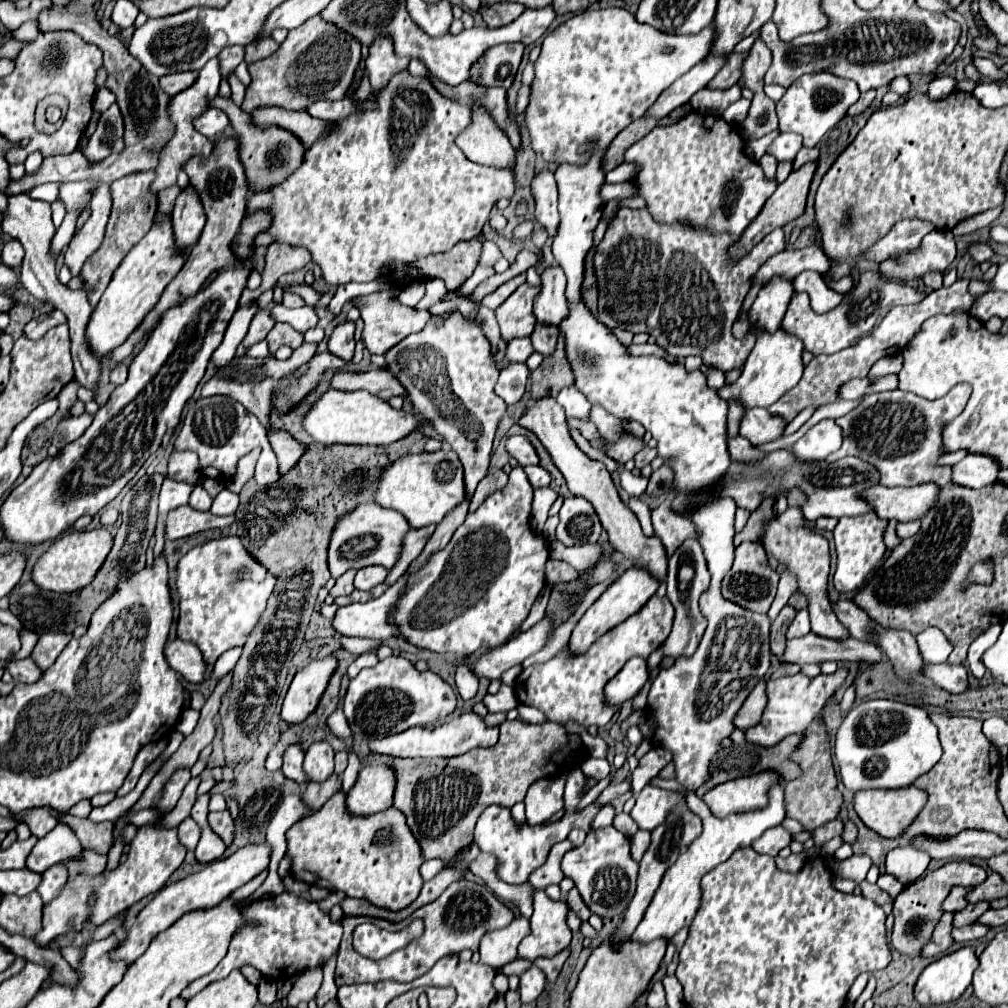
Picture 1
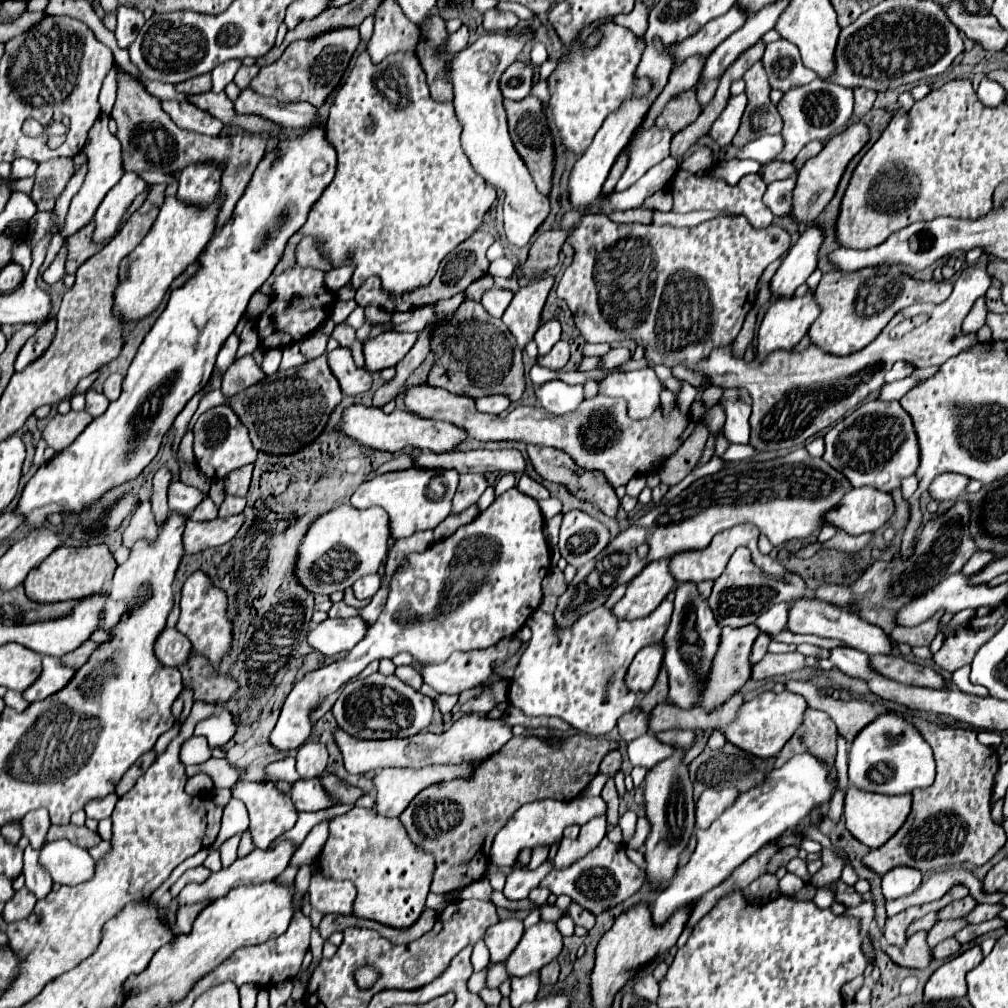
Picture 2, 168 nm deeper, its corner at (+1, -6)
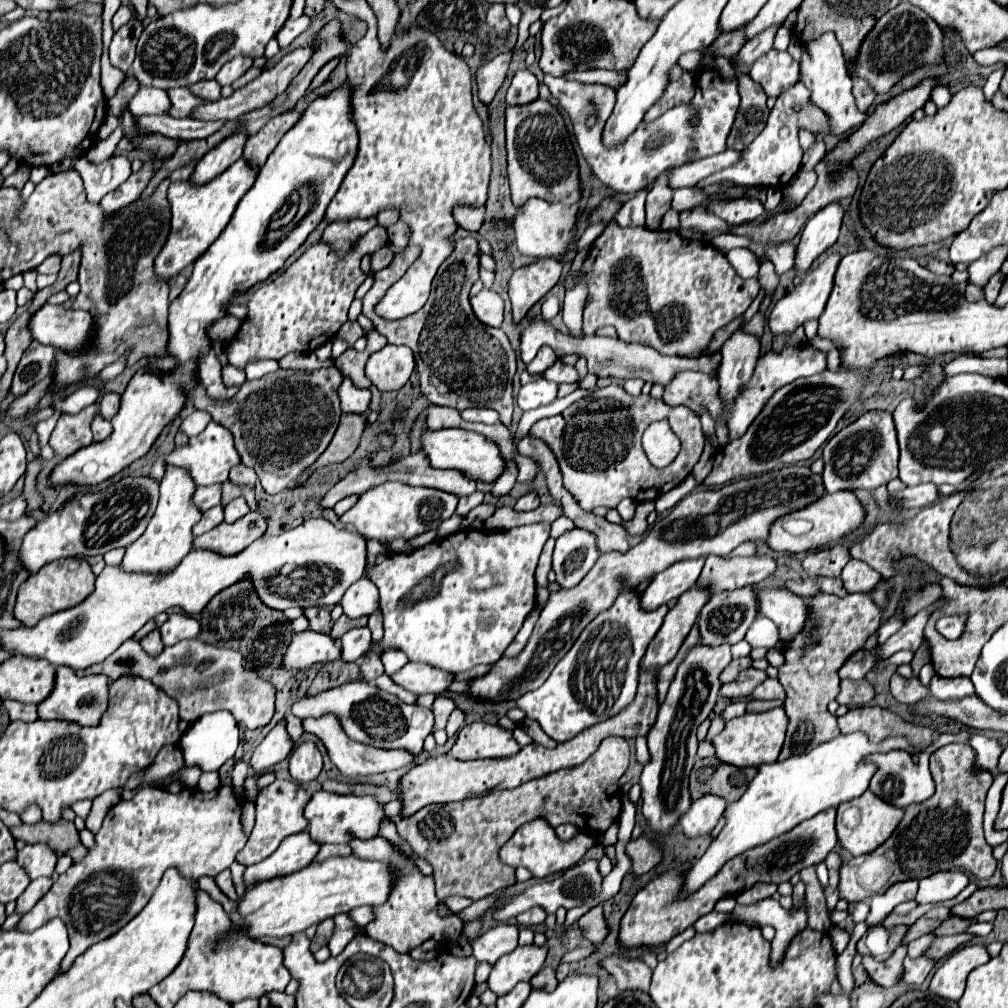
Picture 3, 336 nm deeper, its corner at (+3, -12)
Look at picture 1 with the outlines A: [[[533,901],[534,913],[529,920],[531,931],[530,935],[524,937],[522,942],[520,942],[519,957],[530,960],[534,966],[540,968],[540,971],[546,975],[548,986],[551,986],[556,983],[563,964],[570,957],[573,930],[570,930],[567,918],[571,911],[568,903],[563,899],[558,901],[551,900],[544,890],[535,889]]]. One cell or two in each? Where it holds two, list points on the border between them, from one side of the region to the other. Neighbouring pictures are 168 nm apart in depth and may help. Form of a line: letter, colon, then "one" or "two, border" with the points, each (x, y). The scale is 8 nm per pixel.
A: two, border (569, 947), (561, 949), (551, 957), (540, 956), (533, 962)

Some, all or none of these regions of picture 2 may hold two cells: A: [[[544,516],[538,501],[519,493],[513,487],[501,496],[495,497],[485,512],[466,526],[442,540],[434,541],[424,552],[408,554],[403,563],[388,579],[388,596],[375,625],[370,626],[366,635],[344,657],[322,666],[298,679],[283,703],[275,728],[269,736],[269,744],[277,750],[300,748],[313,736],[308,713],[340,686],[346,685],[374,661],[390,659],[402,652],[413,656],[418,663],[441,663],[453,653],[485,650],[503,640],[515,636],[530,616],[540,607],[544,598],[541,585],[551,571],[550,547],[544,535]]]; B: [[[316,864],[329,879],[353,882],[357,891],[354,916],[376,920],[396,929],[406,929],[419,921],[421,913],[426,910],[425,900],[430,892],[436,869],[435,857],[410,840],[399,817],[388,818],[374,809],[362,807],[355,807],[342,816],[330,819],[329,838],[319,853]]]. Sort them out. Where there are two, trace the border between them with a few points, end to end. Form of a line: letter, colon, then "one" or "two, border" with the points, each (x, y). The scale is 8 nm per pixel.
A: one
B: one

